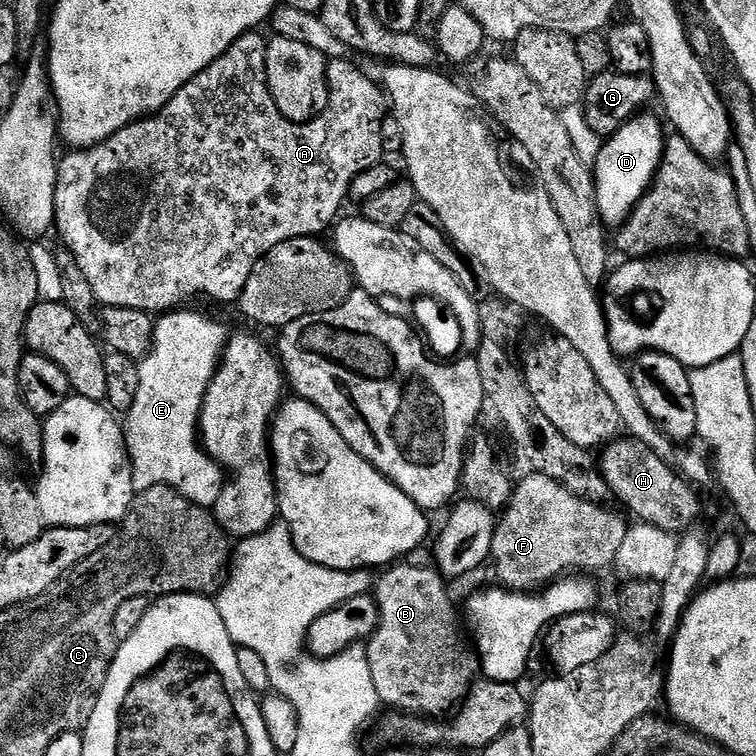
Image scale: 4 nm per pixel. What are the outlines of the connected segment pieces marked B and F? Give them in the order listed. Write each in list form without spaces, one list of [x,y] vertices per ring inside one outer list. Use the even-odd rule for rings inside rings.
[[[406,562],[381,571],[375,581],[374,599],[380,608],[380,621],[375,634],[367,641],[366,651],[370,674],[374,678],[374,690],[378,690],[381,705],[389,704],[392,707],[389,709],[397,713],[425,718],[443,717],[443,712],[450,711],[455,704],[456,707],[463,705],[472,685],[481,675],[477,649],[469,641],[469,645],[464,641],[462,616],[456,613],[447,586],[445,577],[435,567],[419,568]]]
[[[528,474],[521,484],[519,481],[513,487],[508,506],[503,509],[496,526],[490,564],[491,567],[496,567],[496,576],[501,580],[497,581],[507,591],[536,594],[569,574],[592,574],[588,572],[611,569],[616,563],[618,549],[626,538],[630,524],[610,509],[611,507],[570,494],[566,486],[554,482],[554,478],[546,478],[546,474]]]

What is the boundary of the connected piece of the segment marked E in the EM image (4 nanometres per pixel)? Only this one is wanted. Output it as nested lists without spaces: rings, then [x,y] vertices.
[[[173,310],[161,315],[155,321],[152,349],[138,364],[140,369],[138,398],[134,398],[134,406],[126,413],[122,427],[124,441],[128,447],[128,457],[132,463],[134,490],[138,494],[150,490],[150,486],[155,484],[165,484],[178,490],[186,498],[190,498],[190,502],[212,510],[215,509],[218,498],[222,494],[226,476],[220,473],[220,468],[216,465],[219,463],[204,451],[198,429],[206,390],[216,377],[216,369],[220,366],[224,347],[228,345],[230,336],[229,333],[224,333],[224,328],[218,321],[211,320],[200,312],[184,311],[188,310]]]

